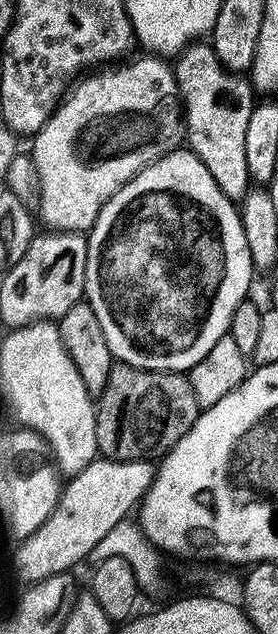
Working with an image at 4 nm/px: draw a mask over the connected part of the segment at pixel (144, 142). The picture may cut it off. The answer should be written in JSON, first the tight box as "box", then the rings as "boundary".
{"box":[31,55,186,234],"boundary":[[[156,55],[144,56],[82,76],[47,123],[33,134],[31,156],[41,195],[41,217],[50,230],[84,234],[92,229],[99,211],[119,187],[165,153],[174,153],[186,144],[173,65]]]}

